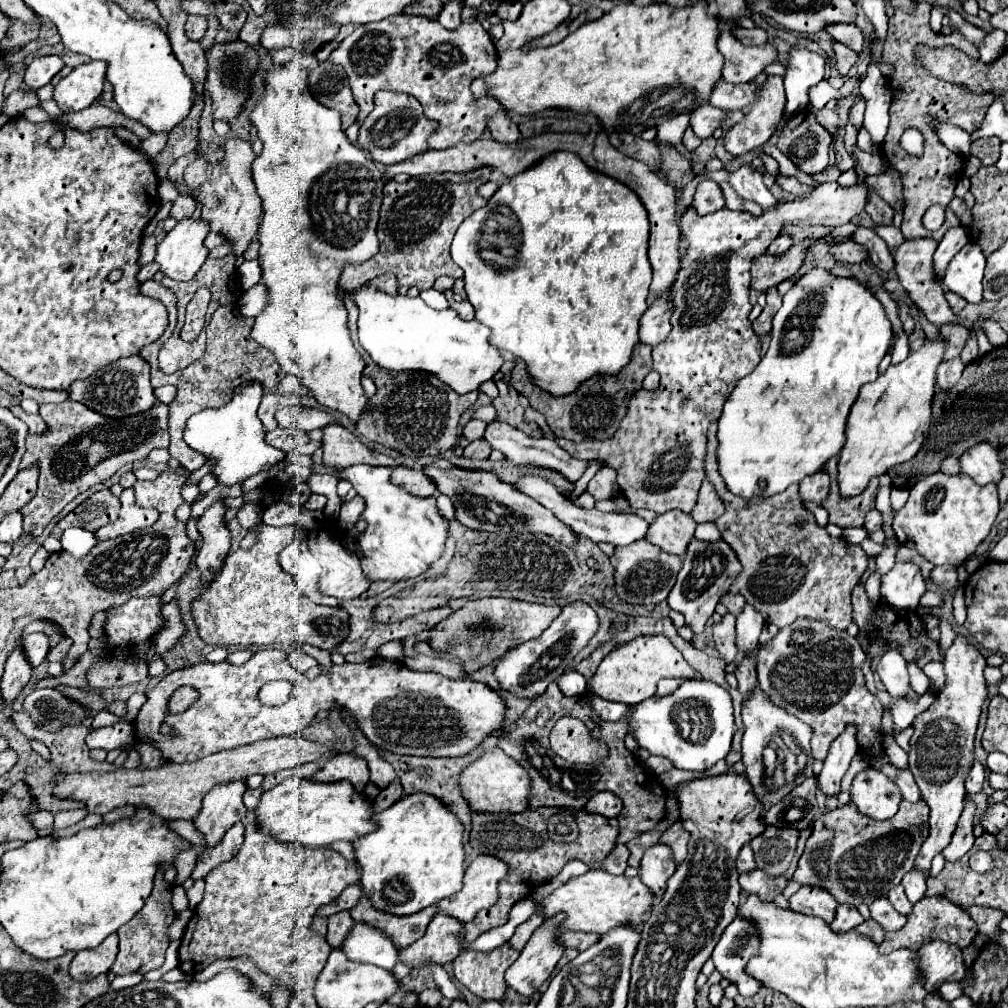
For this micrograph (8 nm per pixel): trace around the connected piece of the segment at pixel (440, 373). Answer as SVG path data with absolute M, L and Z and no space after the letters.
M368 283L360 285L358 289L350 291L352 301L356 303L360 315L358 315L358 341L360 347L372 357L372 361L388 369L390 373L402 373L402 371L424 371L436 375L440 381L450 385L456 393L464 395L470 391L476 391L484 381L492 379L500 365L504 363L500 357L500 351L490 345L488 335L490 329L486 325L480 325L476 319L464 321L458 317L454 309L436 311L428 307L420 297L408 297L408 295L388 295L380 289L370 287Z

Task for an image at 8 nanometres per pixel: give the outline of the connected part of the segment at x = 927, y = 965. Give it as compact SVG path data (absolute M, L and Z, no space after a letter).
M944 941L926 943L918 955L918 971L928 993L936 991L944 981L960 981L964 977L962 951Z

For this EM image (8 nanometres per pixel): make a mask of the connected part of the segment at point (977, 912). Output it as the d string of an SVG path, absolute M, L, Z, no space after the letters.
M970 907L966 913L972 917L972 921L978 927L978 933L984 933L988 937L998 935L998 921L1004 917L998 909L984 909L984 907Z

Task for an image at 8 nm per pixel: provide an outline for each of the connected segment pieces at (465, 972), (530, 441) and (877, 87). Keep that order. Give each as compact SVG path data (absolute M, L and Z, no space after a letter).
M502 945L494 951L480 953L464 949L454 959L454 977L484 1001L502 1001L506 991L504 973L518 959L518 951Z
M494 421L488 425L484 439L492 445L492 449L498 449L500 453L504 453L504 457L514 463L516 467L538 467L538 469L552 469L560 475L564 475L570 483L576 483L585 472L588 462L584 460L574 459L570 457L562 447L556 445L556 441L546 439L546 437L530 437L518 429L514 429L512 425L504 423L504 421Z
M872 63L868 67L866 77L860 81L860 93L866 103L864 127L872 135L872 143L876 147L880 147L884 143L884 137L888 131L888 119L890 119L888 107L892 101L892 93L886 85L888 85L888 81L882 77L876 63Z

